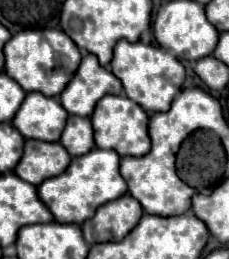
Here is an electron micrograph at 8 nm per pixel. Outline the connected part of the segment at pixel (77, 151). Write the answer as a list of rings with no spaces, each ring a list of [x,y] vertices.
[[[70,116],[68,126],[64,128],[64,134],[60,138],[60,144],[68,150],[70,156],[80,156],[80,154],[86,154],[88,150],[92,150],[94,138],[92,138],[90,118]]]

